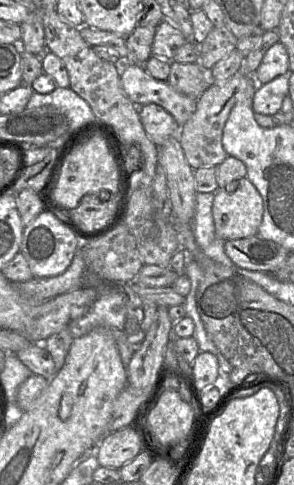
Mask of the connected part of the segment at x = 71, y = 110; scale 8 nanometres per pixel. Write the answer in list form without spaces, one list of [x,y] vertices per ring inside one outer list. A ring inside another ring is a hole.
[[[57,87],[48,94],[33,92],[26,108],[33,109],[44,105],[55,106],[67,117],[70,132],[67,139],[87,126],[100,123],[89,104],[69,87]]]

